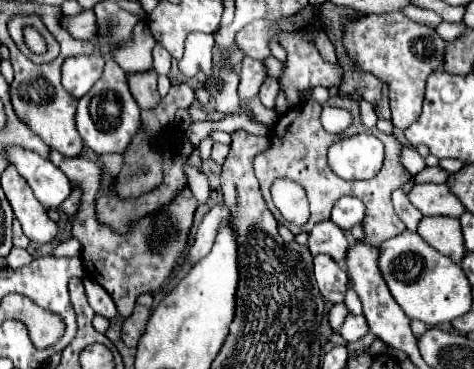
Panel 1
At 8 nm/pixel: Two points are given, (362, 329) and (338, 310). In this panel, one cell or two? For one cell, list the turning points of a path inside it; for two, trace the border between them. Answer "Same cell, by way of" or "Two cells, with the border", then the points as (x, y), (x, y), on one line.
Two cells, with the border (338, 332), (341, 329), (341, 326), (343, 325), (345, 318), (350, 313)

